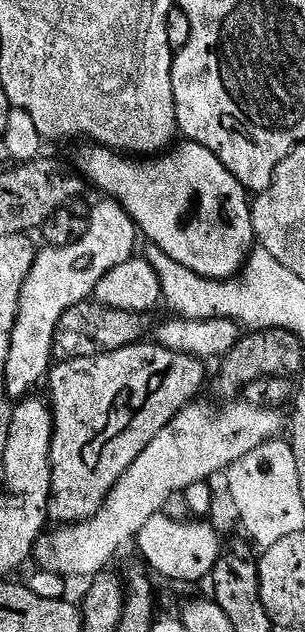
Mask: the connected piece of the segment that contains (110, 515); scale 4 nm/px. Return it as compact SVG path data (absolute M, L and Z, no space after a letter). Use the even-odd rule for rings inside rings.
M244 400L231 401L230 410L214 410L213 401L210 401L211 403L202 401L191 402L187 409L181 410L150 441L149 447L141 458L136 459L124 476L120 476L120 480L114 485L109 498L106 499L106 504L97 513L87 518L85 522L77 522L69 528L55 529L58 531L55 532L54 538L43 536L38 539L36 558L38 556L38 562L44 569L55 570L58 574L67 574L70 578L93 579L95 574L101 574L109 567L106 565L117 556L121 546L126 546L129 542L131 545L137 539L140 528L144 528L144 524L148 524L152 516L162 513L166 498L172 496L172 492L185 492L188 484L213 479L213 474L220 473L221 475L224 468L236 464L238 458L248 456L248 452L258 448L262 442L277 439L281 435L278 434L281 430L283 433L284 414L282 410L256 410L252 404Z

